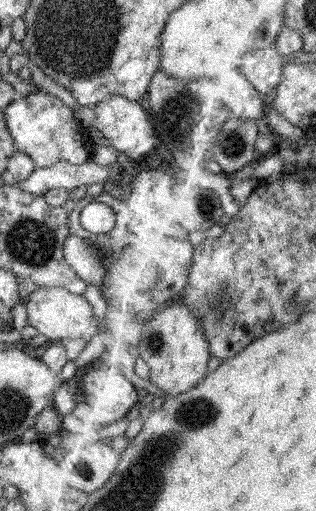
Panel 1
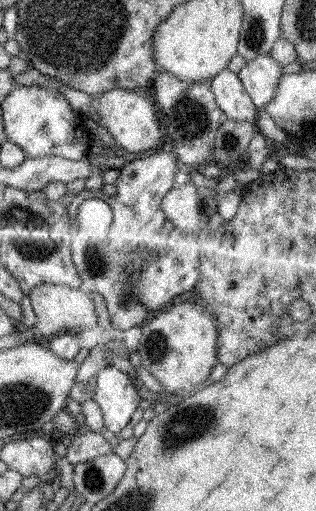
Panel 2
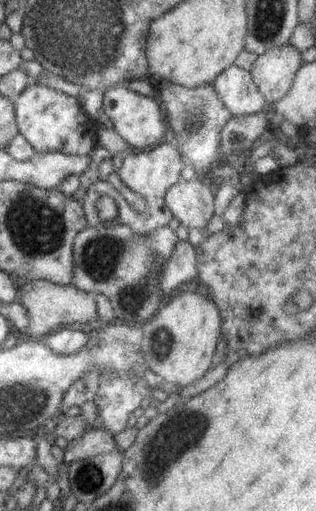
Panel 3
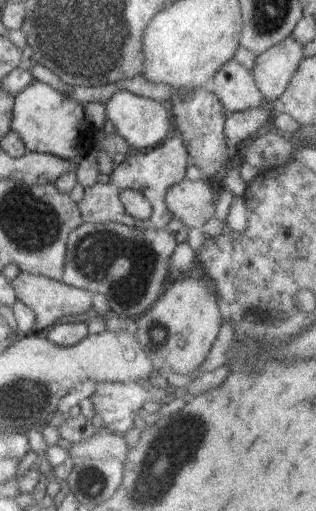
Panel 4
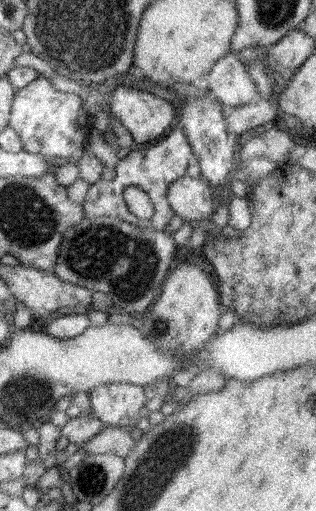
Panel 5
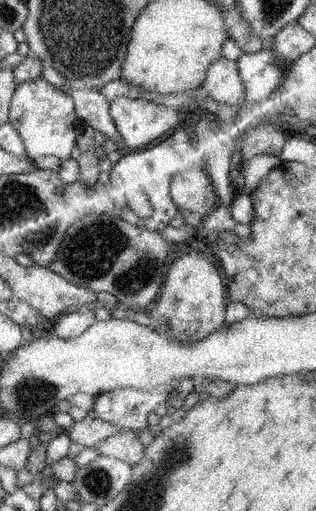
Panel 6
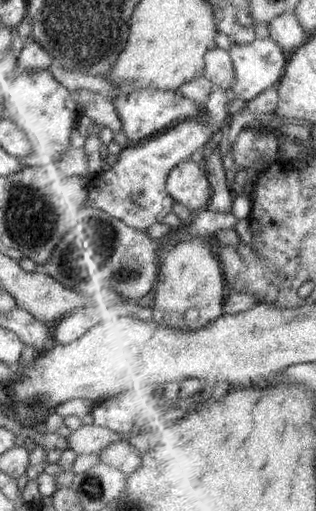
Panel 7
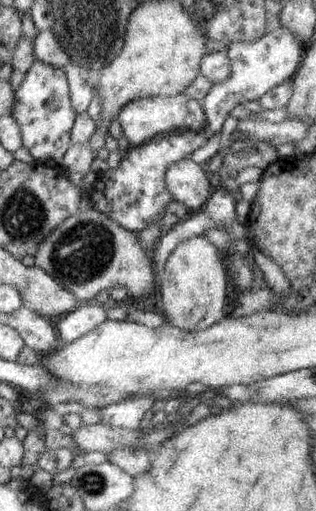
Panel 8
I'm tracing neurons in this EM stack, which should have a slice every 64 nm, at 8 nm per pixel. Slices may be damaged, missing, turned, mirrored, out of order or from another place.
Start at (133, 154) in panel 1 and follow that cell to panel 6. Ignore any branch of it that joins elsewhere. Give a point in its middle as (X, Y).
(141, 123)

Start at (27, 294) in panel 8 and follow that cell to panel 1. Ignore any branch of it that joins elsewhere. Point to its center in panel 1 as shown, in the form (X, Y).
(56, 314)

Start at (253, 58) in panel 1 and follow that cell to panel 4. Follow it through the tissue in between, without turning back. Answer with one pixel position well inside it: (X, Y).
(274, 71)

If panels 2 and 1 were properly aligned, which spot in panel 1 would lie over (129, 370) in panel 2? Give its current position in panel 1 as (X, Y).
(127, 361)

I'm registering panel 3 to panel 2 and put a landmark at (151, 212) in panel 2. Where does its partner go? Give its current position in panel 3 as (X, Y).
(156, 209)

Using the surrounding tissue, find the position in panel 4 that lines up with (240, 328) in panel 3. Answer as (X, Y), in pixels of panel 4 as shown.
(239, 328)

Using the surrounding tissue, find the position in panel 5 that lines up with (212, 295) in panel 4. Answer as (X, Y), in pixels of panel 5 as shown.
(211, 294)

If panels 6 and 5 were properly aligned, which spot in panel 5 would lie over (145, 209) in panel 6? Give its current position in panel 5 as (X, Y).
(144, 210)

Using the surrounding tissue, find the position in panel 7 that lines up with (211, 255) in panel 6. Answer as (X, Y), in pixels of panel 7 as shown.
(208, 252)

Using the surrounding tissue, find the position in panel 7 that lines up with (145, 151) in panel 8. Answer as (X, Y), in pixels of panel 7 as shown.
(146, 148)

